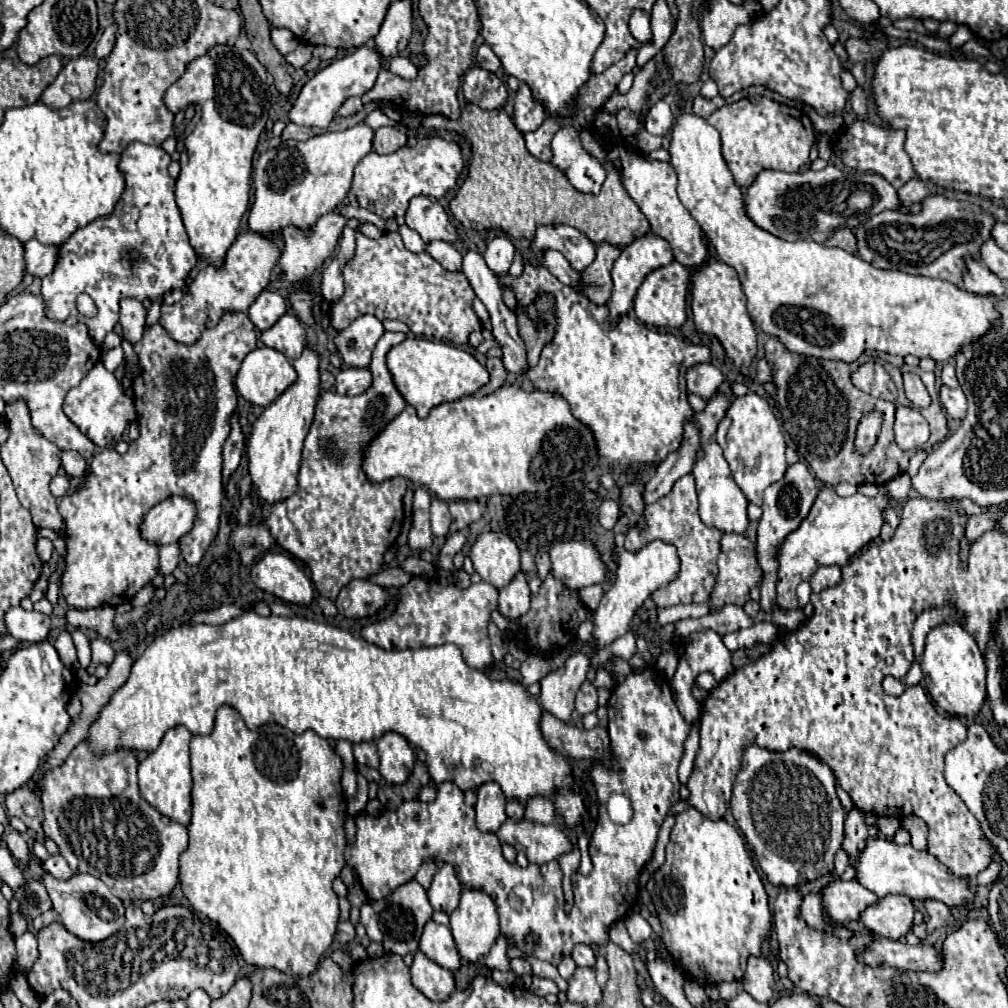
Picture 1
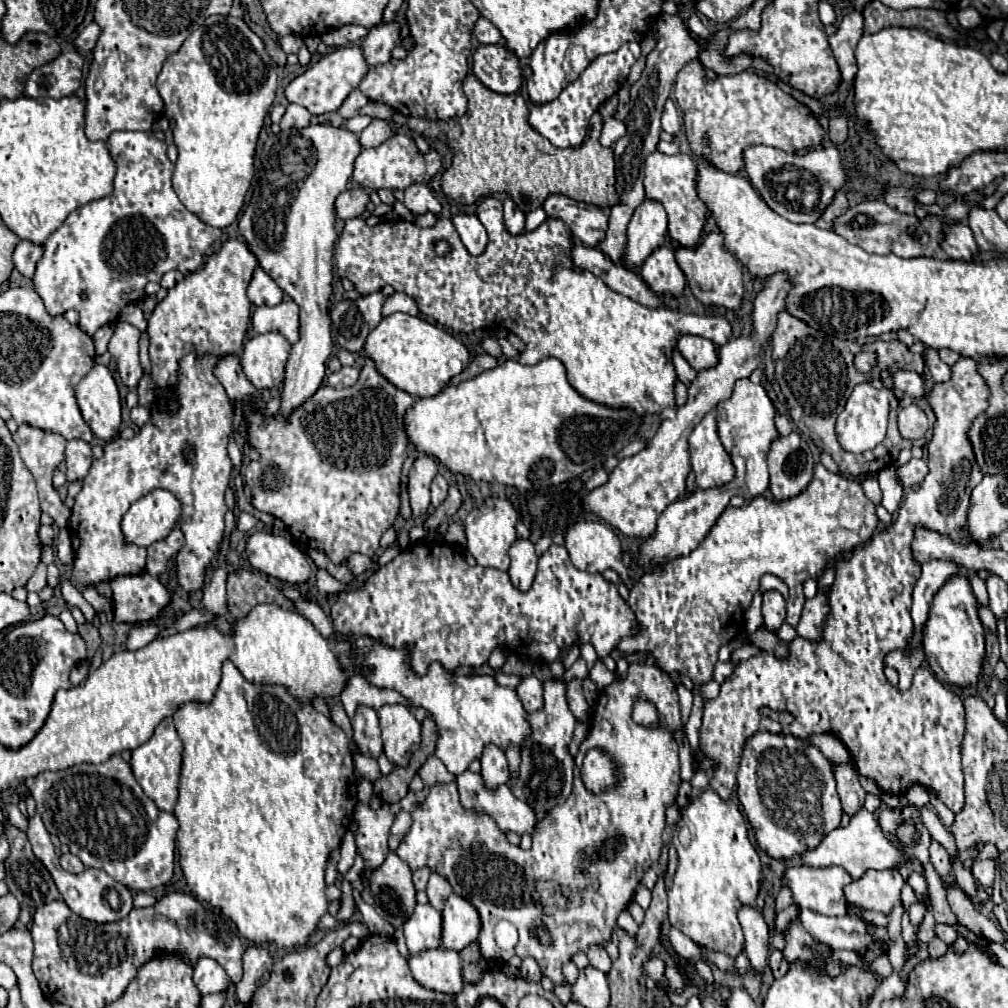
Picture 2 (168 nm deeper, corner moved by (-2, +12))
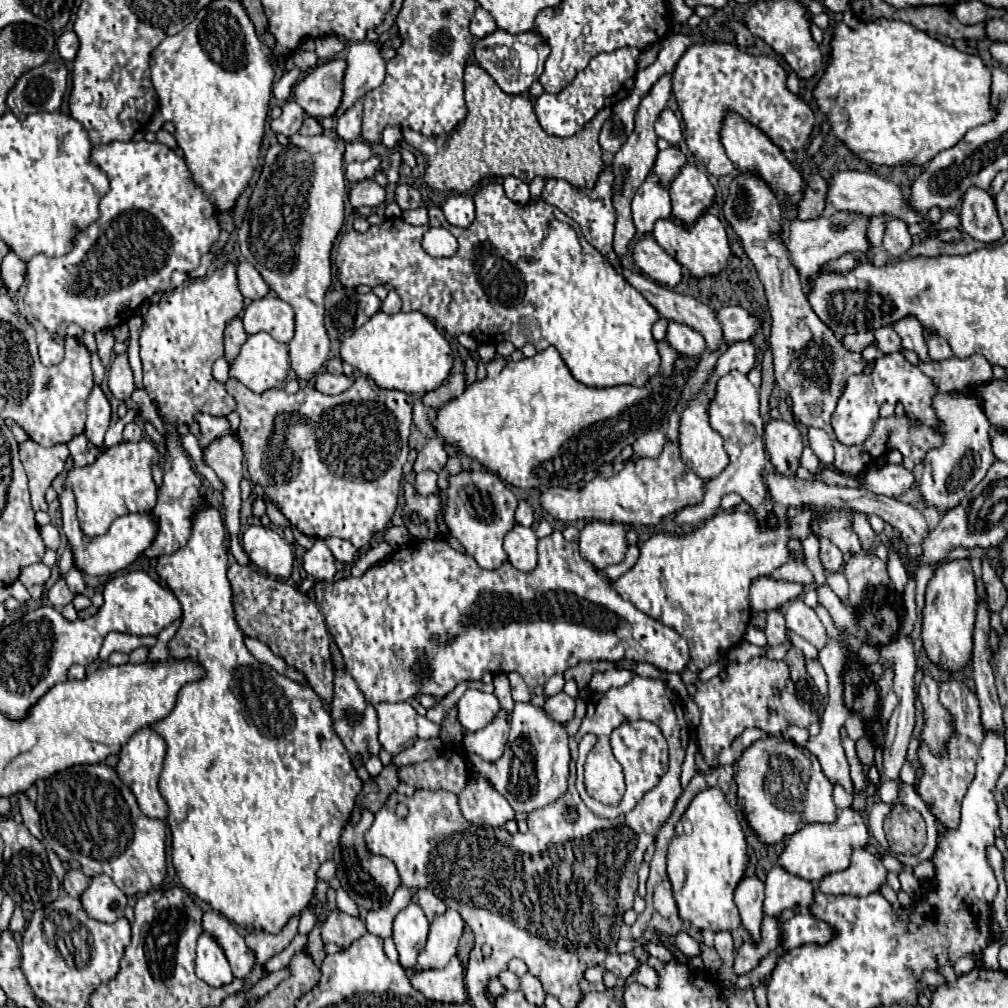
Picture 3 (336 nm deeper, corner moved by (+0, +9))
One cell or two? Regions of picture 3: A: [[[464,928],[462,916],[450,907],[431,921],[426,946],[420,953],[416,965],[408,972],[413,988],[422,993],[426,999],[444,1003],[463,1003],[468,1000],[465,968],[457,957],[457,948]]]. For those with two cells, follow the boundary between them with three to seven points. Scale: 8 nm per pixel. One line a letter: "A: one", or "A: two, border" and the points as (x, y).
A: two, border (456, 955), (444, 967), (412, 970)

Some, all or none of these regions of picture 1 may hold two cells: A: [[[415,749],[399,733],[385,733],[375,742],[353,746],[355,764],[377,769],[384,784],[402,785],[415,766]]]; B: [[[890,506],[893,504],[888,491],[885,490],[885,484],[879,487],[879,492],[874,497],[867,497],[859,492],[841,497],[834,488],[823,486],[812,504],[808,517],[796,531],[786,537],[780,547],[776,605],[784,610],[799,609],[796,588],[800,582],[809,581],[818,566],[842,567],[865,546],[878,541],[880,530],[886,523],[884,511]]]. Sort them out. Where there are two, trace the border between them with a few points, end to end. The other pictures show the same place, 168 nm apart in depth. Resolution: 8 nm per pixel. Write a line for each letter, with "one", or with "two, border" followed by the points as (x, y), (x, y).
A: two, border (375, 742), (378, 756), (377, 768)
B: one

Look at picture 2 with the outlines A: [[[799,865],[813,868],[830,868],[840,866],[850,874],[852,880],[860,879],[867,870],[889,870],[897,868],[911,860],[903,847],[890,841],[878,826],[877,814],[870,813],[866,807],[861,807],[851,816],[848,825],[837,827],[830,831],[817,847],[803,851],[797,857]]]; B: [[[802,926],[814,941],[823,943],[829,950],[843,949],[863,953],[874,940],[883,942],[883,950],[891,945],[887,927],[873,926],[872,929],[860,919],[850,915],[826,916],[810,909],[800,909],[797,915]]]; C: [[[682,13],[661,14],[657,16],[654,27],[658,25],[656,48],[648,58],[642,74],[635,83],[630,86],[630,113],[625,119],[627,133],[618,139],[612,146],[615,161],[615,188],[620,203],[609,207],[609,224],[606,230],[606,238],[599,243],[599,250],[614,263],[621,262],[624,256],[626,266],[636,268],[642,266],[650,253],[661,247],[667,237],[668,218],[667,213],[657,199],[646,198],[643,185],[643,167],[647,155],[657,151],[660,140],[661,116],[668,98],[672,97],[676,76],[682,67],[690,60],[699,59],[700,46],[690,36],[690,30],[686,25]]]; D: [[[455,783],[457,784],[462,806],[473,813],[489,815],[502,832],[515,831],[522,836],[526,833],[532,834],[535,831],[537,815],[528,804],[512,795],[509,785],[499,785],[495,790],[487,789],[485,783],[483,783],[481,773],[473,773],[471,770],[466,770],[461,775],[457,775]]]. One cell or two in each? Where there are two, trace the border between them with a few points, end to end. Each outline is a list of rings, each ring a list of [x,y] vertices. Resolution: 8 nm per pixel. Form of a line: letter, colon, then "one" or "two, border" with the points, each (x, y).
A: one
B: one
C: two, border (645, 197), (633, 210), (627, 223), (624, 255)
D: one

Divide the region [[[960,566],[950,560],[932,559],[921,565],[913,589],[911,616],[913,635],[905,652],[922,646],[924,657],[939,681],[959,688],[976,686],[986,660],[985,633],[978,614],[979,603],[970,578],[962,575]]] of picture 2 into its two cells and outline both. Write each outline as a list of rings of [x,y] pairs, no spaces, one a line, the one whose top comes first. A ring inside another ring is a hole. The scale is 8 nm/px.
[[[932,559],[921,565],[921,572],[913,589],[911,616],[913,635],[910,636],[905,652],[921,646],[923,630],[928,620],[930,605],[938,589],[952,577],[961,572],[960,566],[950,560]]]
[[[959,572],[936,592],[923,630],[924,657],[939,681],[959,688],[976,686],[986,660],[985,633],[970,578]]]

